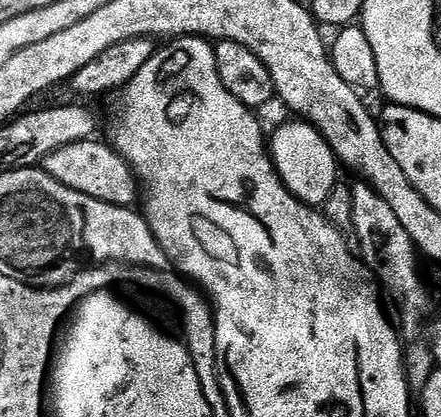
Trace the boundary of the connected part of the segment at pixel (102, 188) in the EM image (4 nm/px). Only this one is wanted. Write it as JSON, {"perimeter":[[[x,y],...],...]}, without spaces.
{"perimeter":[[[107,142],[75,143],[66,145],[54,153],[50,153],[43,161],[42,169],[54,181],[74,189],[78,193],[86,193],[98,201],[106,201],[110,205],[132,207],[135,204],[136,191],[138,195],[138,180],[132,174],[132,168],[116,151],[116,148]]]}

